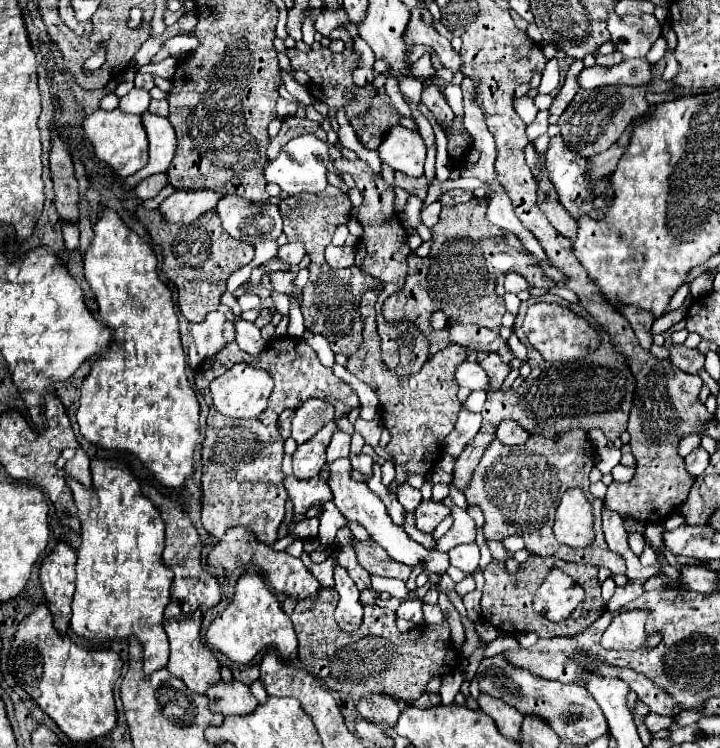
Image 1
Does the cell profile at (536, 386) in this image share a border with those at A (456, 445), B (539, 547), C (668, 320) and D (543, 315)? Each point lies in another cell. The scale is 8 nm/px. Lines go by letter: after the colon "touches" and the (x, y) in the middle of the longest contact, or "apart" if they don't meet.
A: touches (473, 436)
B: touches (559, 434)
C: apart
D: touches (541, 354)

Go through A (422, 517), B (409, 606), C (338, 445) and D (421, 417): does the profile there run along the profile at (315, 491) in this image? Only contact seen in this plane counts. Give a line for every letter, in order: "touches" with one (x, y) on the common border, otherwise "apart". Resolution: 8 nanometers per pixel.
A: apart
B: apart
C: apart
D: apart

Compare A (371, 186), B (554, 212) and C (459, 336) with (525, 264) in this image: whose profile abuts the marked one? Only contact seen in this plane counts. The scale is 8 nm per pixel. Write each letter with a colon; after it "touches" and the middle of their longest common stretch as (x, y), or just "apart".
A: touches (406, 262)
B: apart
C: touches (476, 324)

